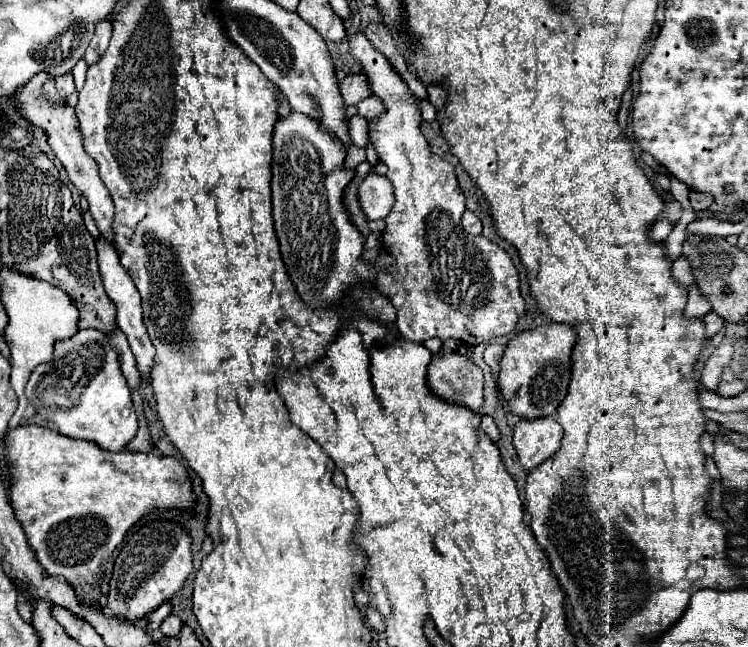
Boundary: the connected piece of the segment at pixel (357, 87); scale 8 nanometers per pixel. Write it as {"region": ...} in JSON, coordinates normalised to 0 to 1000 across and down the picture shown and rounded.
{"region":[[[465,116],[455,128],[455,144],[457,144],[457,156],[463,165],[476,162],[487,150],[492,150],[492,141],[487,141],[487,122],[481,122],[481,116]]]}

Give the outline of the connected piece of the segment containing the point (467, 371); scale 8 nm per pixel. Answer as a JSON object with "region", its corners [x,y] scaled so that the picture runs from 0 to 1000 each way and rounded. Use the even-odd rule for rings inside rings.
{"region":[[[588,539],[572,564],[572,595],[575,601],[604,623],[626,626],[639,635],[644,626],[644,570],[602,539]]]}

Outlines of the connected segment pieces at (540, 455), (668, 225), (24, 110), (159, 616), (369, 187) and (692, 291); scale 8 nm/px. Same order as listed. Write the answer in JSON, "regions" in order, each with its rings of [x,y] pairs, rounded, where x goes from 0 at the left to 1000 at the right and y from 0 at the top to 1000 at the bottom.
{"regions":[[[[741,645],[711,648],[711,651],[695,648],[687,660],[687,691],[690,691],[690,703],[701,728],[711,728],[722,716],[727,716],[733,706],[738,706],[746,697],[749,682],[751,682],[751,660],[741,651]]],[[[880,338],[880,342],[872,348],[872,354],[869,354],[869,366],[880,369],[880,372],[888,372],[888,369],[896,363],[898,354],[901,354],[901,345],[898,345],[898,342],[893,342],[893,338]]],[[[56,110],[53,116],[45,116],[29,138],[24,138],[16,147],[21,168],[24,168],[24,178],[32,181],[35,187],[40,187],[48,199],[59,202],[61,221],[67,224],[67,230],[78,243],[78,249],[86,255],[91,277],[107,295],[107,301],[112,301],[118,308],[120,329],[123,329],[126,342],[131,345],[136,366],[142,366],[147,372],[150,369],[150,308],[144,301],[142,286],[136,283],[136,277],[131,270],[131,255],[112,230],[112,212],[110,212],[107,196],[104,196],[104,184],[102,184],[99,168],[88,156],[64,156],[64,150],[59,144],[59,128],[61,128],[61,116]]],[[[219,932],[209,947],[203,947],[203,951],[198,954],[198,972],[201,972],[201,975],[209,975],[209,972],[214,969],[214,963],[217,963],[225,951],[227,951],[227,935]]],[[[495,267],[484,280],[479,304],[481,304],[481,317],[484,317],[492,342],[516,338],[516,332],[521,329],[521,323],[527,317],[524,283],[513,270],[503,270],[503,267]]],[[[925,437],[920,444],[920,471],[917,471],[917,487],[920,490],[941,490],[952,481],[952,471],[947,468],[947,462],[941,462],[941,456],[936,453],[933,440]]]]}

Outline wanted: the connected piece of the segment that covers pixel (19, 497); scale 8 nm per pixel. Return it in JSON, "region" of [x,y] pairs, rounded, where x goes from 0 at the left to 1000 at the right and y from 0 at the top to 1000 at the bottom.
{"region":[[[29,657],[29,660],[21,660],[11,669],[8,675],[8,691],[5,691],[5,709],[11,713],[13,719],[13,731],[16,731],[16,784],[19,784],[19,793],[21,793],[21,802],[27,805],[32,824],[37,827],[37,836],[43,839],[43,845],[48,845],[48,858],[53,864],[53,870],[59,876],[64,876],[64,883],[70,883],[72,889],[86,889],[96,907],[102,907],[102,913],[107,913],[107,926],[112,926],[115,932],[131,932],[131,923],[134,923],[134,913],[128,910],[128,904],[134,901],[134,876],[136,870],[142,870],[147,864],[147,858],[152,855],[152,849],[163,839],[166,827],[190,802],[195,799],[198,793],[203,793],[206,787],[214,787],[214,790],[222,790],[222,787],[238,787],[243,790],[243,796],[254,796],[259,790],[259,781],[262,781],[262,765],[257,759],[257,743],[254,743],[254,734],[249,728],[249,722],[233,709],[233,706],[209,706],[209,703],[201,703],[201,700],[150,700],[150,697],[142,697],[136,691],[131,691],[126,682],[102,682],[96,675],[88,675],[88,672],[80,672],[80,669],[72,669],[61,660],[53,660],[53,657]]]}

